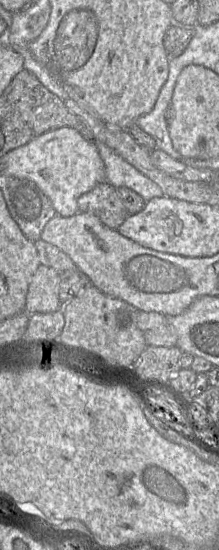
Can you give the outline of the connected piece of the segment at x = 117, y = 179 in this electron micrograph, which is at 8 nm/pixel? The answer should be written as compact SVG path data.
M95 139L101 159L104 163L104 179L116 189L126 187L139 194L145 202L162 197L162 189L151 179L129 164L110 147Z

